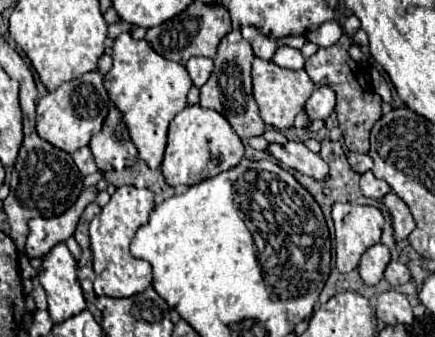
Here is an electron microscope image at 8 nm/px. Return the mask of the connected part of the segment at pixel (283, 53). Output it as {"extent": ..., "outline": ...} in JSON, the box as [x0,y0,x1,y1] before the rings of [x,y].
{"extent":[272,46,304,70],"outline":[[[280,46],[280,48],[276,50],[272,62],[276,62],[276,64],[282,66],[282,68],[298,70],[298,68],[302,68],[304,58],[302,58],[302,54],[300,54],[298,48],[292,48],[292,46]]]}

